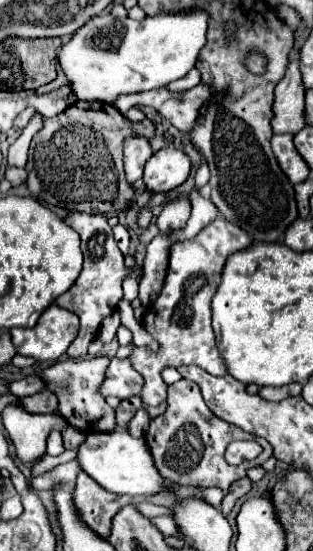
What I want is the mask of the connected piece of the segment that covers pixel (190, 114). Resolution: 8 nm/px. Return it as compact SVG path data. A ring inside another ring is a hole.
M204 82L196 84L190 90L184 92L170 92L168 88L158 88L158 90L146 90L138 94L122 94L118 96L112 104L124 114L132 106L152 106L156 108L174 128L184 132L190 138L190 132L194 128L194 122L200 116L200 108L210 102L212 98L212 88L206 86Z

